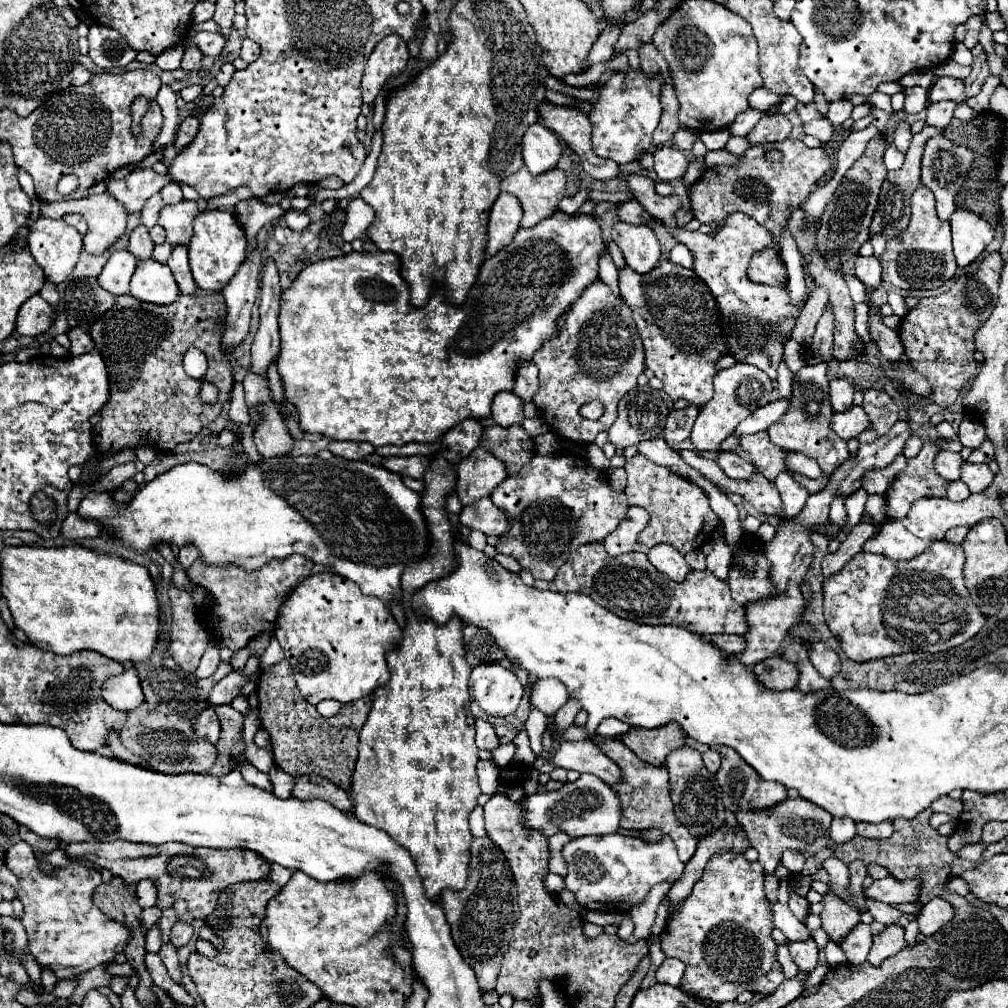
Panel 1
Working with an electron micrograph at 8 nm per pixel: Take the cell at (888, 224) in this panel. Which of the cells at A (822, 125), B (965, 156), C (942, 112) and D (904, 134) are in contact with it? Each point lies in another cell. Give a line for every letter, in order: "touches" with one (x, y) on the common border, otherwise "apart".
A: apart
B: touches (922, 155)
C: touches (935, 126)
D: touches (909, 144)

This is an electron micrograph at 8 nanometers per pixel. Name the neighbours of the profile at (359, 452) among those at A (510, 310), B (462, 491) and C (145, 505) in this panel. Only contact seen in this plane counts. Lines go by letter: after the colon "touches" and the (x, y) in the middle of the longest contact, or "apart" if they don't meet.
A: touches (355, 440)
B: apart
C: touches (349, 459)

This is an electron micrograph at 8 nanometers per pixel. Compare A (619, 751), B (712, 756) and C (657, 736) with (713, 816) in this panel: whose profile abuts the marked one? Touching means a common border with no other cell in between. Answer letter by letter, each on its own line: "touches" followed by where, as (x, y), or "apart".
A: touches (673, 806)
B: touches (705, 766)
C: touches (671, 752)

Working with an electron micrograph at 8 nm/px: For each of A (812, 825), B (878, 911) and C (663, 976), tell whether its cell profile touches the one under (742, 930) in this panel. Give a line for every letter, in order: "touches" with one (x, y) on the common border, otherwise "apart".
A: touches (762, 867)
B: apart
C: touches (684, 964)

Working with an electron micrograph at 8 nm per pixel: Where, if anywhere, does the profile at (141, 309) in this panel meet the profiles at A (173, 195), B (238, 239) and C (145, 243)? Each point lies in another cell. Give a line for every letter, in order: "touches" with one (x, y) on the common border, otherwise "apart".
A: apart
B: touches (211, 291)
C: apart

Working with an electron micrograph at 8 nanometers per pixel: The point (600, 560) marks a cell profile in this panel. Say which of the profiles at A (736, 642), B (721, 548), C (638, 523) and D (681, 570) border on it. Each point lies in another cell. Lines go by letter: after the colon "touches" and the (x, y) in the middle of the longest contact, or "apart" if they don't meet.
A: touches (726, 633)
B: touches (716, 575)
C: touches (611, 554)
D: touches (664, 573)

